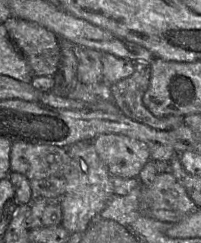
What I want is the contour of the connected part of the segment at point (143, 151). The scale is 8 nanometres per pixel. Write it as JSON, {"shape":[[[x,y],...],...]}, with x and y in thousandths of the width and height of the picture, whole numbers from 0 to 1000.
{"shape":[[[502,551],[458,576],[463,601],[557,724],[682,733],[746,658],[736,601],[607,551]]]}

